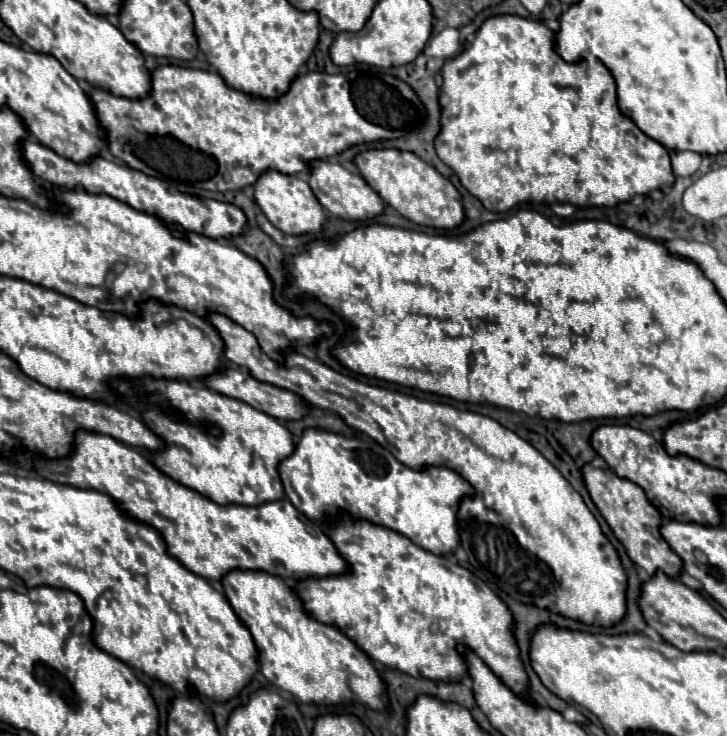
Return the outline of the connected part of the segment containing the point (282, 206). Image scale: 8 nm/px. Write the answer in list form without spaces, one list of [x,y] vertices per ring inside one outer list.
[[[267,171],[255,183],[255,201],[265,213],[265,217],[283,233],[289,235],[305,235],[305,233],[319,233],[325,227],[327,215],[315,193],[311,191],[309,183],[299,175],[285,175],[281,171]]]

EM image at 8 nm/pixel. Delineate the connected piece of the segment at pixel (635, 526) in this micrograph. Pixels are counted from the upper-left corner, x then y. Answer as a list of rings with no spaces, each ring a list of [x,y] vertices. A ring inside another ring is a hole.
[[[585,465],[583,477],[585,477],[585,485],[587,485],[587,491],[589,491],[593,503],[597,505],[601,515],[607,519],[615,537],[623,543],[623,547],[625,547],[627,555],[633,559],[633,563],[643,567],[649,575],[663,571],[667,577],[679,579],[679,575],[683,571],[683,561],[661,537],[659,527],[663,523],[663,517],[661,517],[659,509],[649,503],[643,489],[627,479],[617,477],[611,469],[597,469],[593,465]]]

